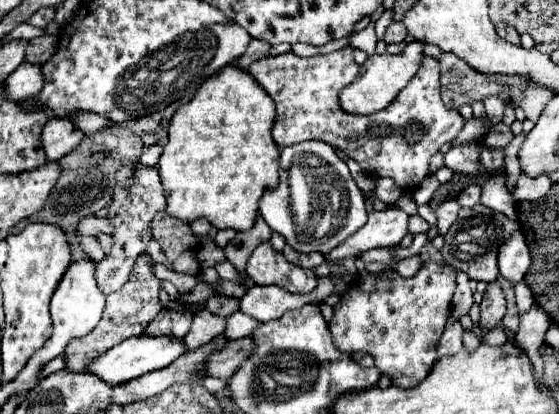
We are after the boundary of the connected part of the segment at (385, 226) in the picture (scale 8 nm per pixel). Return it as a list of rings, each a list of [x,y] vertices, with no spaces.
[[[400,209],[372,211],[368,215],[368,223],[354,233],[346,243],[340,243],[326,257],[344,259],[350,255],[360,255],[372,247],[394,247],[400,245],[404,235],[408,233],[408,215]]]

